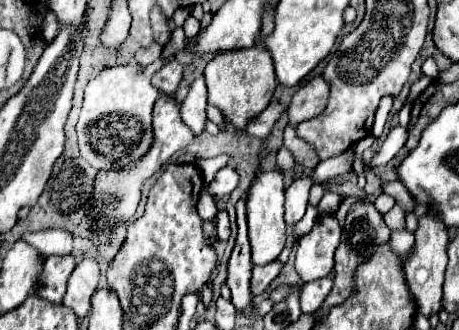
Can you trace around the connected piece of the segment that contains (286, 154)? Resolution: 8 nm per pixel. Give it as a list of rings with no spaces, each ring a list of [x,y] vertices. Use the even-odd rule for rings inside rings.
[[[280,147],[278,153],[276,153],[276,161],[278,161],[278,167],[282,171],[288,171],[294,167],[294,159],[292,159],[292,153],[286,149],[286,147]]]

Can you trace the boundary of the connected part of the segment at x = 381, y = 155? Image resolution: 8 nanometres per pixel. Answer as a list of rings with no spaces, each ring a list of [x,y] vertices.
[[[392,127],[392,131],[388,133],[388,137],[386,137],[386,141],[382,143],[382,147],[380,147],[380,151],[376,153],[369,162],[371,167],[380,167],[380,165],[386,165],[402,147],[404,147],[404,143],[406,143],[406,137],[408,137],[408,133],[406,133],[406,129],[404,127]]]

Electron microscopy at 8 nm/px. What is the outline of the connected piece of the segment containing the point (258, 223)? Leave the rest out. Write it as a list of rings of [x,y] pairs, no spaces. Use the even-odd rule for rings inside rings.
[[[278,169],[258,171],[250,183],[248,199],[248,235],[252,245],[252,263],[268,265],[274,261],[286,243],[286,223],[284,223],[284,175]]]

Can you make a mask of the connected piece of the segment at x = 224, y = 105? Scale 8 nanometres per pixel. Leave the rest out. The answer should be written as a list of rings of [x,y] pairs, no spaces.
[[[254,45],[250,49],[218,53],[204,69],[208,85],[208,103],[218,107],[226,121],[230,121],[238,131],[244,131],[246,125],[258,117],[270,103],[276,89],[274,63],[266,49]]]

